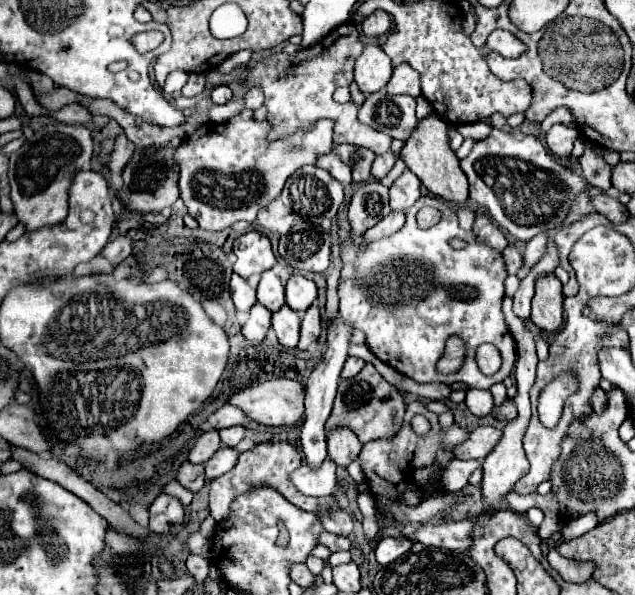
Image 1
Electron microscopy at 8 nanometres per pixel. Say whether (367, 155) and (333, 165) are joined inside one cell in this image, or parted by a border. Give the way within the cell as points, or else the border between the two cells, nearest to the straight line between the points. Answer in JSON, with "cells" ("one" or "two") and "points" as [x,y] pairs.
{"cells":"two","points":[[333,152],[336,155],[338,155],[338,157],[348,167],[350,167],[351,176],[354,184]]}

